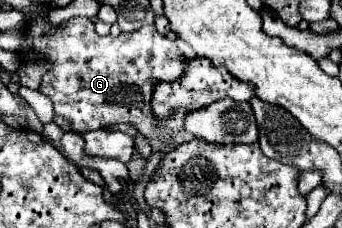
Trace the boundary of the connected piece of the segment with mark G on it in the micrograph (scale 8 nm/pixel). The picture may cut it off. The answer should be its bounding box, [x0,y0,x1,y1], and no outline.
[23,17,189,140]

